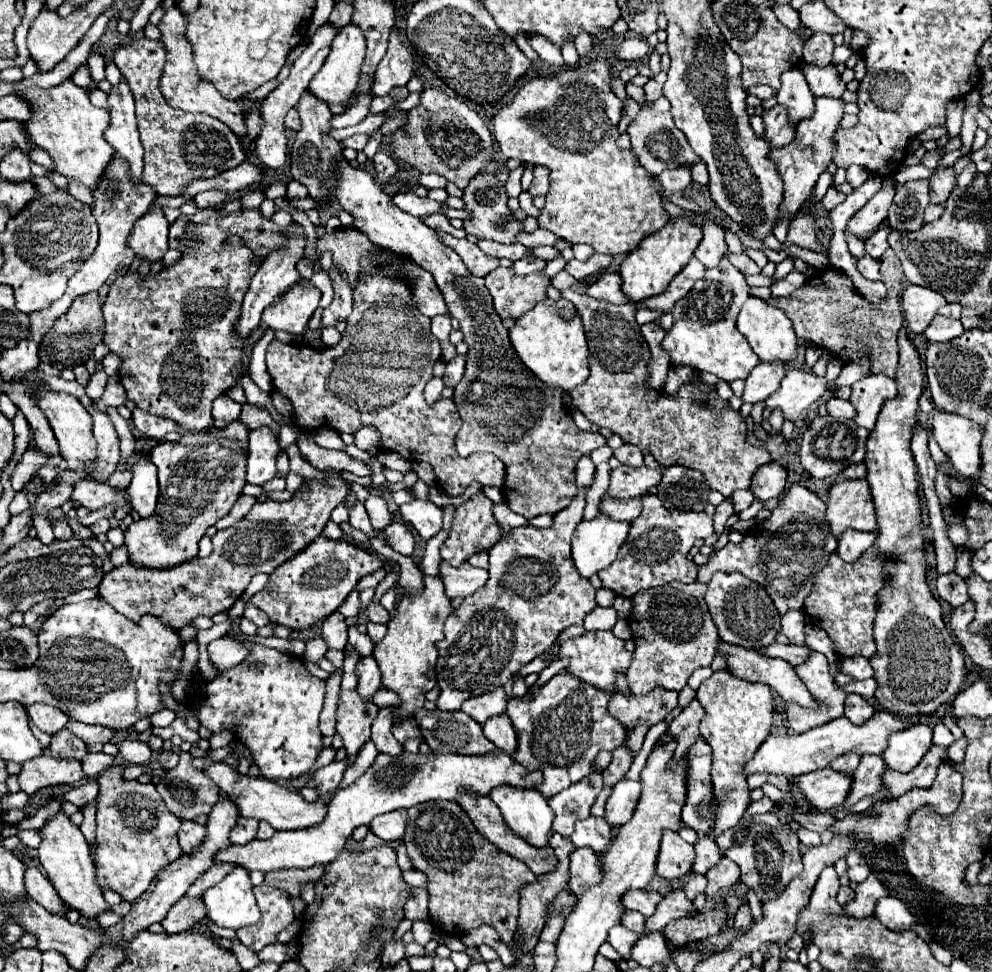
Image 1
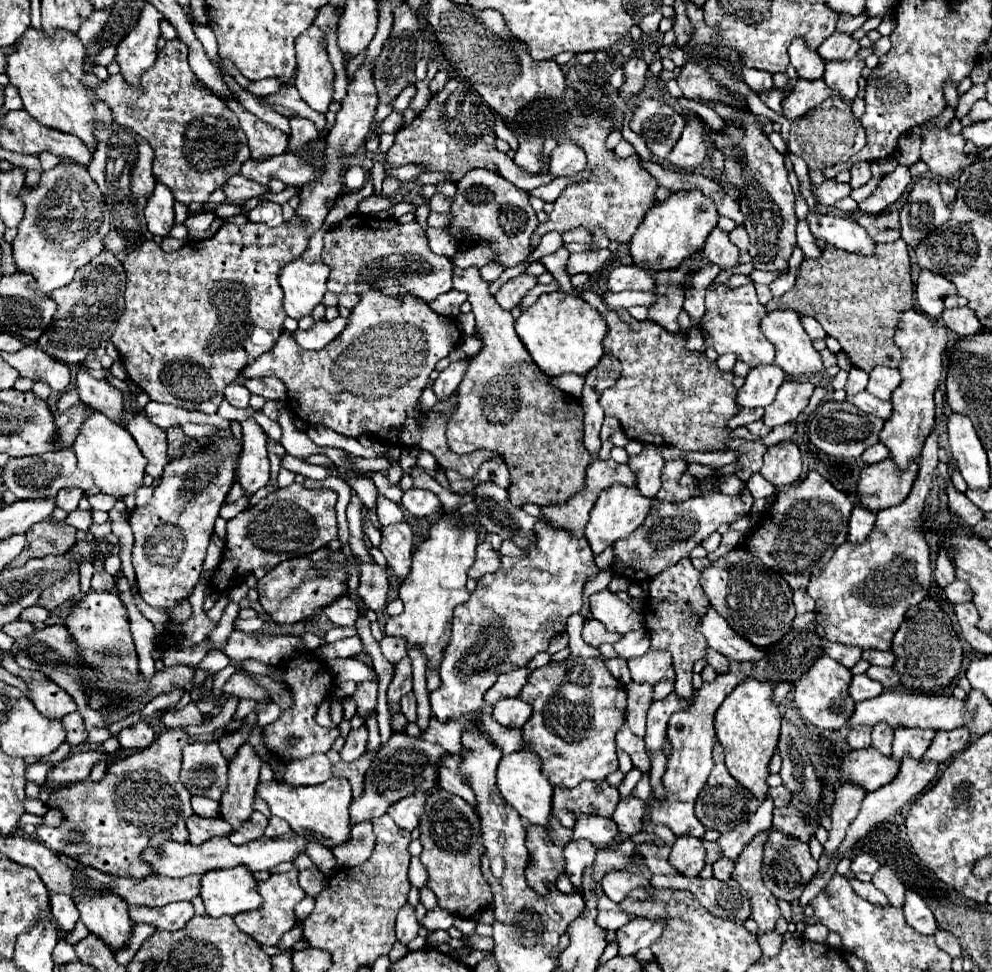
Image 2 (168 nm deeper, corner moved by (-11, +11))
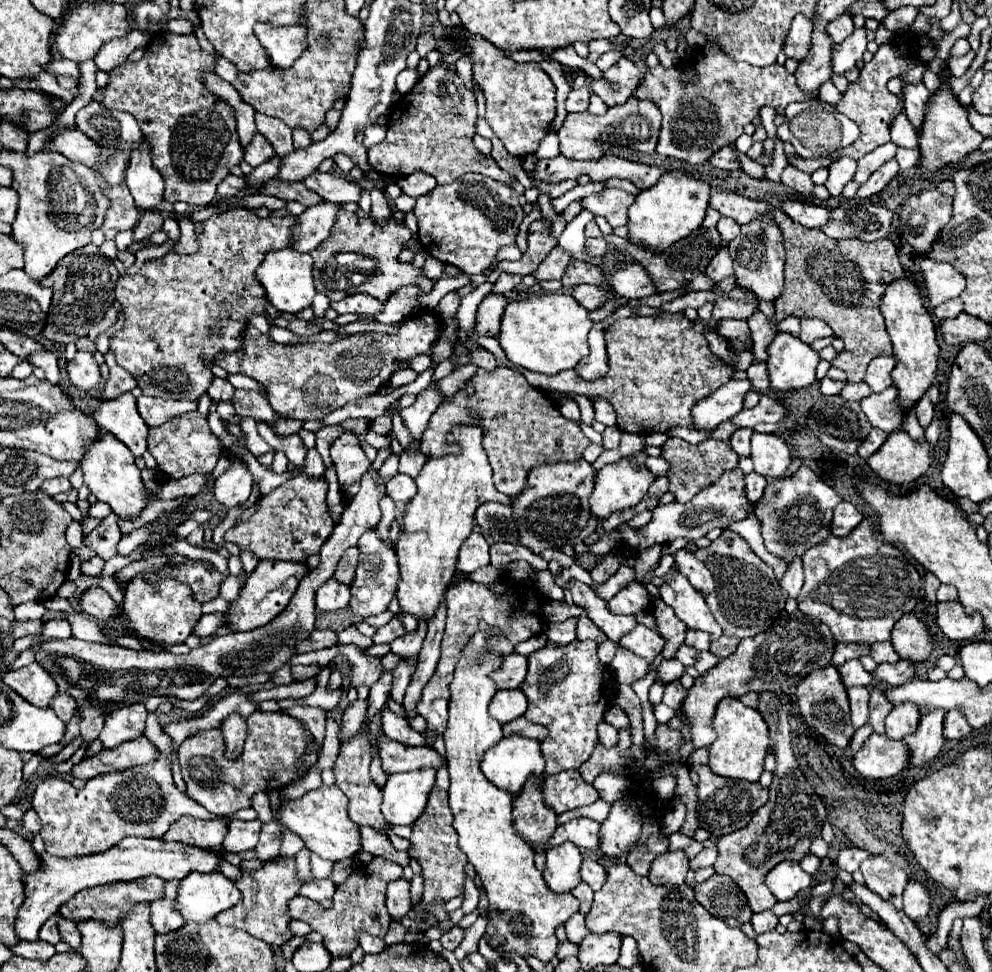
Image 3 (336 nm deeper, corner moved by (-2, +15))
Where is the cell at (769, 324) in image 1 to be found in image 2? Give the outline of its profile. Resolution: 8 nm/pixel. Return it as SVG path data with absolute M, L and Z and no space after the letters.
M773 310L773 312L767 312L763 316L763 322L759 324L759 328L765 334L765 338L775 346L775 360L773 362L777 366L781 366L789 378L797 378L801 374L811 374L811 372L823 370L821 356L813 348L811 338L807 336L807 332L803 330L799 312L795 312L795 310Z

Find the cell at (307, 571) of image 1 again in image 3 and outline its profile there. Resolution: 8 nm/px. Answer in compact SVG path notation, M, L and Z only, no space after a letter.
M260 560L254 572L248 576L246 584L240 588L240 594L234 602L230 602L228 612L224 612L224 624L230 630L254 630L262 624L268 624L286 604L290 602L290 596L294 594L294 588L298 586L298 580L306 576L308 568L302 562L282 562L282 560Z

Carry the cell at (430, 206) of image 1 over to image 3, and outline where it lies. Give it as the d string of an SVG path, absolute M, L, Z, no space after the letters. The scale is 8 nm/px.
M326 202L308 208L304 214L298 216L298 224L294 224L294 250L312 252L324 242L332 230L332 224L338 214L338 204Z

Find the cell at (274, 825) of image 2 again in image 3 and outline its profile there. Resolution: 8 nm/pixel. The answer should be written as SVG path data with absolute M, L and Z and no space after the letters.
M268 822L262 826L260 832L260 840L254 848L256 852L256 860L260 862L268 862L272 858L276 858L280 854L280 842L282 842L282 834L280 834L280 824L278 822Z

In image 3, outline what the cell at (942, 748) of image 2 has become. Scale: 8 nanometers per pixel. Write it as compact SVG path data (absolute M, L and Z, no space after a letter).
M950 710L944 718L944 738L952 740L952 738L964 738L972 732L970 724L966 722L966 716L962 716L962 712L958 710Z

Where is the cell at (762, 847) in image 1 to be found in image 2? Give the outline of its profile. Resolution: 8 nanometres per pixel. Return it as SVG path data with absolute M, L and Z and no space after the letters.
M769 828L767 830L767 840L765 840L765 854L763 854L761 872L763 872L765 886L771 890L771 894L775 898L793 902L793 900L799 900L803 888L807 886L807 882L817 872L817 860L811 856L811 850L809 850L807 842L799 842L795 838L783 836L775 828Z

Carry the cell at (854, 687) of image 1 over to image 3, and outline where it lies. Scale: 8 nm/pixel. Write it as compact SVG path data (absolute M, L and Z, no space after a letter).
M900 660L896 664L878 664L878 668L872 674L888 688L896 688L898 684L906 684L908 680L916 678L916 666L910 660Z

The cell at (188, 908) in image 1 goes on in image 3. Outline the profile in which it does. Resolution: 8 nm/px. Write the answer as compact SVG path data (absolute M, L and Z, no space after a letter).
M154 900L150 906L150 922L156 934L174 932L184 926L184 918L174 910L172 900Z

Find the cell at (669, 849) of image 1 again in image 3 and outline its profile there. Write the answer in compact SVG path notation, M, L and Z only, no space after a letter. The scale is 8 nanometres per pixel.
M666 852L660 854L658 858L654 858L652 866L650 866L650 882L654 882L654 886L680 886L684 884L688 872L688 858L684 852Z

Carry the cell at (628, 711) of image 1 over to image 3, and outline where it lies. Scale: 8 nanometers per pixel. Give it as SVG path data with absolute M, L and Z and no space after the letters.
M636 624L636 628L632 632L628 632L626 636L622 636L620 644L624 648L632 650L634 654L646 658L648 662L652 662L662 652L662 648L664 648L666 642L664 642L664 638L658 632L646 628L642 624Z

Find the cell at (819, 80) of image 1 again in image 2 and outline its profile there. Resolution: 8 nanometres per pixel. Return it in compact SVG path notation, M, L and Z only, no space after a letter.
M831 34L819 48L819 56L823 60L847 60L851 56L855 56L859 50L859 42L853 40L849 34Z

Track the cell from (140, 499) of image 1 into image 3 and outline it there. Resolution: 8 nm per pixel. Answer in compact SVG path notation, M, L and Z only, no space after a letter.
M126 392L112 400L98 394L96 400L98 404L94 408L94 420L98 426L124 442L134 456L142 456L146 452L148 426L136 410L136 398Z

